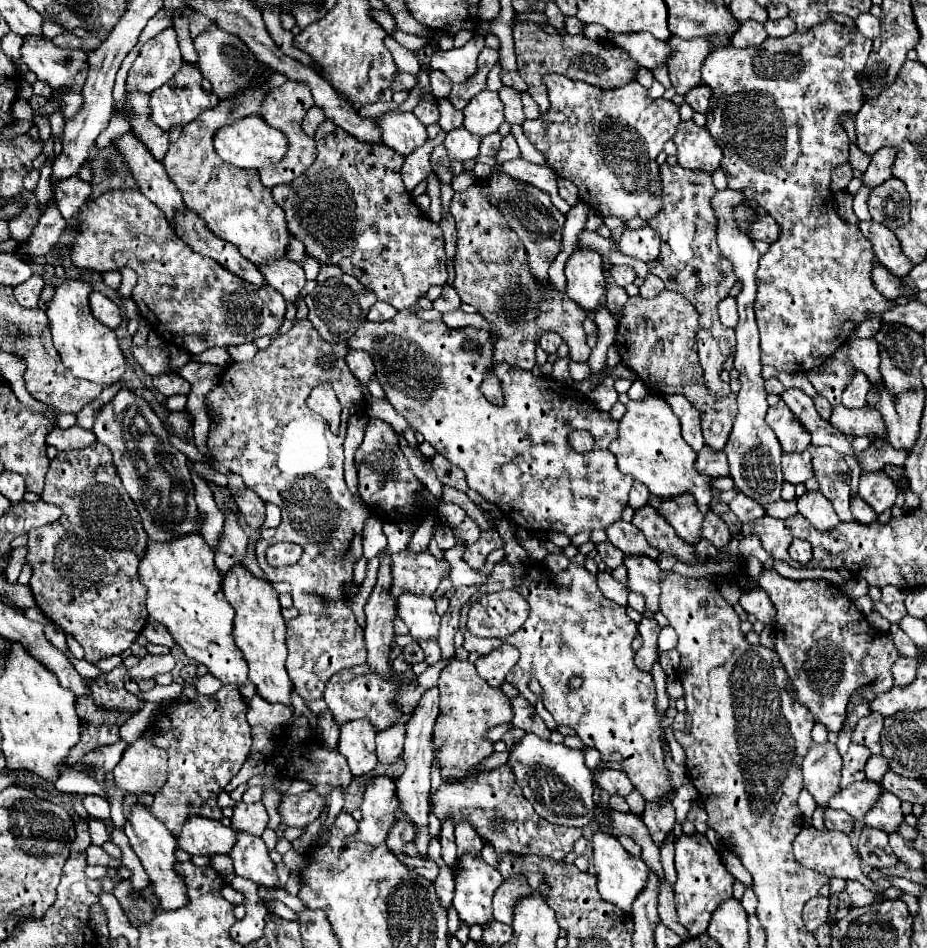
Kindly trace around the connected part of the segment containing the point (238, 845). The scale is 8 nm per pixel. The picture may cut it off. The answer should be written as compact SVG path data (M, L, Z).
M233 829L233 833L237 841L229 851L229 857L233 859L235 873L239 877L247 877L255 881L257 885L279 887L279 881L275 875L275 863L271 861L263 839L237 829Z

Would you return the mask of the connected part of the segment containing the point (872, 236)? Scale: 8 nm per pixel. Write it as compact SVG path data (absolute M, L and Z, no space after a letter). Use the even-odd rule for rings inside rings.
M859 221L857 223L861 233L873 243L873 251L881 265L885 265L891 273L897 277L905 277L911 271L911 261L901 251L901 245L893 231L889 231L885 225L879 225L877 221Z

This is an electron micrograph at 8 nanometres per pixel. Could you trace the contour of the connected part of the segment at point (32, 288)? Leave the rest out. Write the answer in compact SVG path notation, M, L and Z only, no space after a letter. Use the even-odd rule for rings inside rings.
M33 273L23 285L17 285L17 287L13 289L15 299L19 301L19 305L23 305L23 307L27 307L27 309L35 309L35 307L39 305L39 295L41 295L43 285L45 285L43 275Z

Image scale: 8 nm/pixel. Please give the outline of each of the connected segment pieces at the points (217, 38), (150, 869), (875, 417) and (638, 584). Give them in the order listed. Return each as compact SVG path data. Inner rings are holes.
M211 25L207 31L203 31L201 35L197 35L193 39L193 45L199 55L199 69L201 69L203 77L211 81L213 93L219 99L231 97L231 95L235 95L235 91L245 89L257 81L257 59L247 49L247 45L243 45L243 41L239 41L239 37Z
M135 803L131 807L131 815L125 821L125 835L129 837L131 849L137 853L137 857L141 859L153 887L155 887L155 895L159 897L163 909L179 909L181 905L187 903L187 895L185 895L185 885L183 879L173 871L175 865L175 839L169 833L169 829L151 813L151 807L143 805L143 803Z
M843 405L833 407L829 423L839 429L845 435L875 435L883 437L885 435L885 425L883 417L877 409L863 407L863 409L847 409Z
M625 555L623 565L627 567L627 587L645 597L645 617L653 617L653 613L659 611L661 595L661 569L657 561L647 555Z

